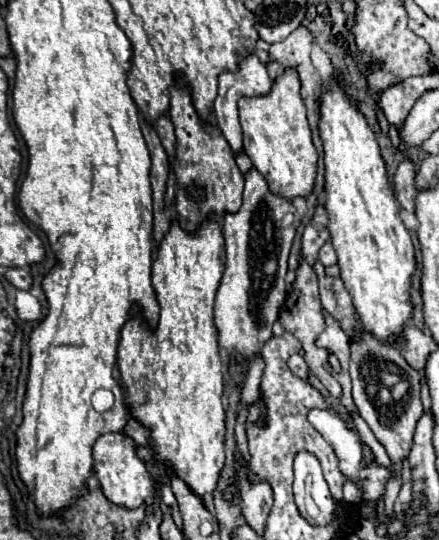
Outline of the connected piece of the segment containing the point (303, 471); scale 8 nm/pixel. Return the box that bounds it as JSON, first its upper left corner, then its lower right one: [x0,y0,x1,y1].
[293,452,335,524]

